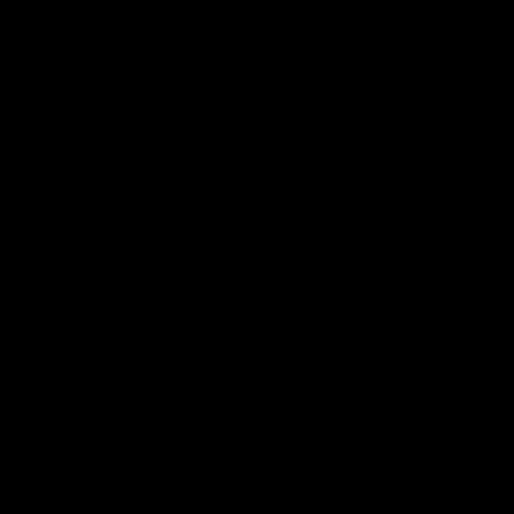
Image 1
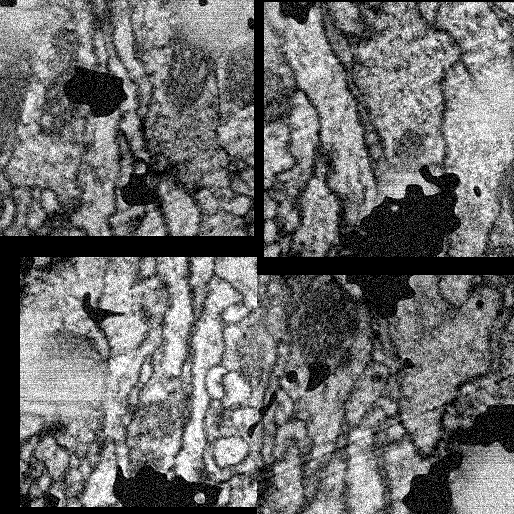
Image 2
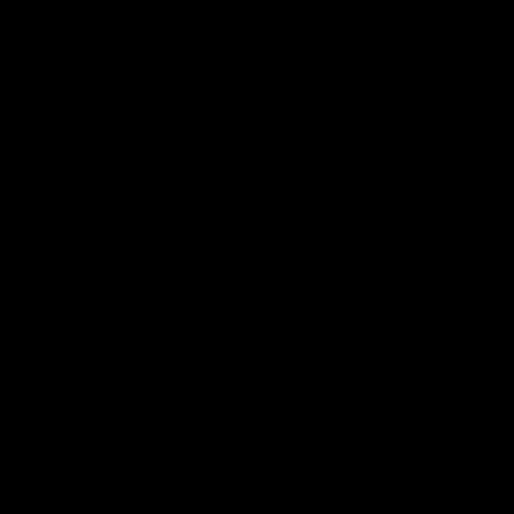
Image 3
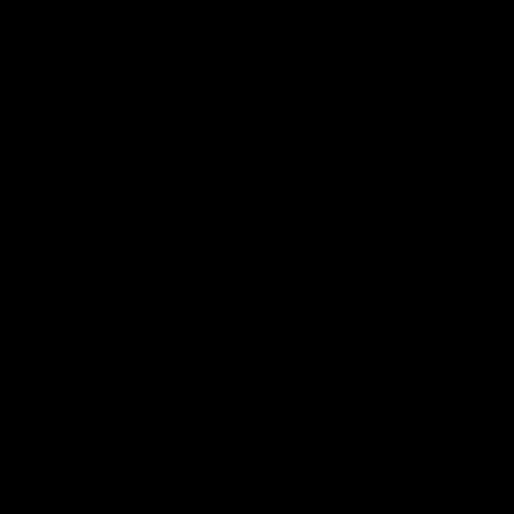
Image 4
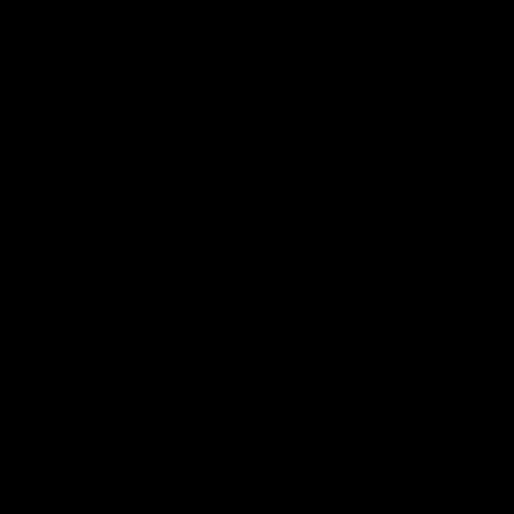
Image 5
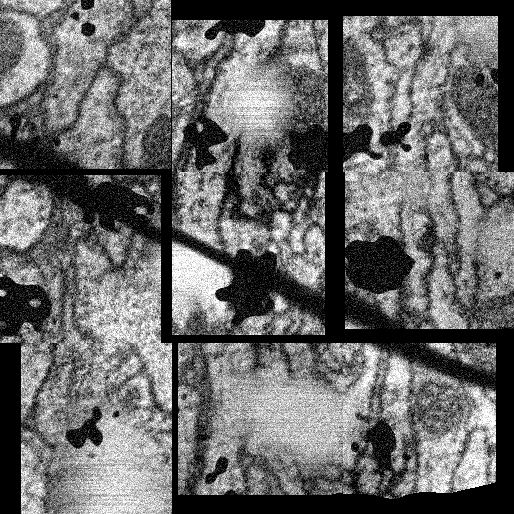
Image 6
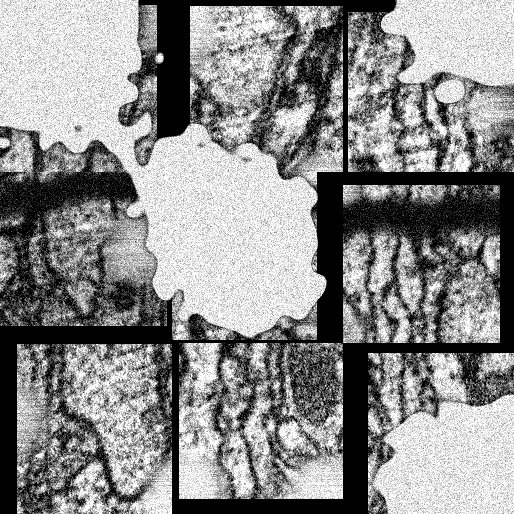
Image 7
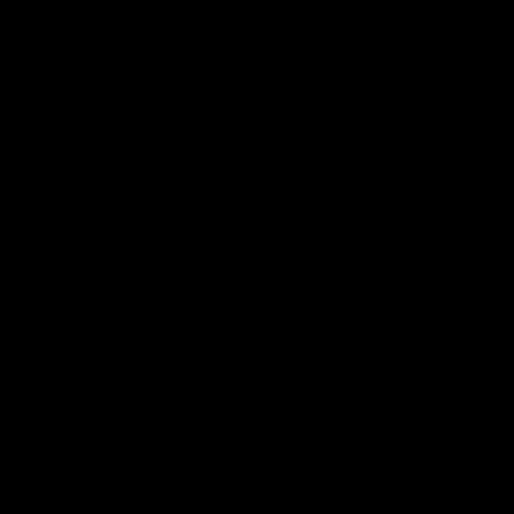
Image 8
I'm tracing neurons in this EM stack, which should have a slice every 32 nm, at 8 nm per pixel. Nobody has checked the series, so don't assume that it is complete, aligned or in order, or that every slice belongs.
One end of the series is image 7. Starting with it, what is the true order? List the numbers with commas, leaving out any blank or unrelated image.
7, 6, 2

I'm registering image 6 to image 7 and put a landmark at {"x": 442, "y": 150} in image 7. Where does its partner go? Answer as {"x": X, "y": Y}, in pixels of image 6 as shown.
{"x": 426, "y": 33}

